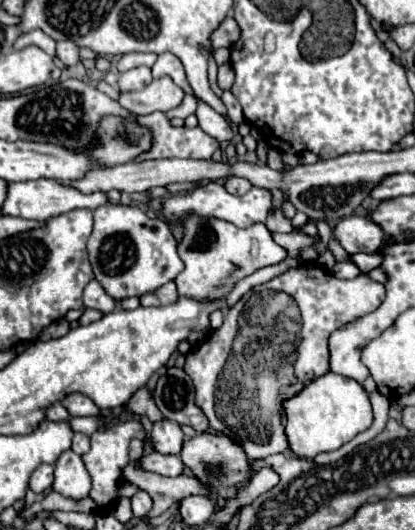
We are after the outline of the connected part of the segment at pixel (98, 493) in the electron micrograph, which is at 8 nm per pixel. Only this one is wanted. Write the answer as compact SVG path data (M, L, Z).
M139 420L117 422L107 428L97 430L91 436L91 450L87 454L83 454L83 462L87 466L87 472L91 474L91 480L93 480L93 488L91 488L89 496L99 504L97 512L109 512L109 506L113 506L113 502L115 502L115 494L119 488L119 476L121 476L121 470L125 468L125 464L129 462L129 440L133 436L137 436L141 440L145 438Z

